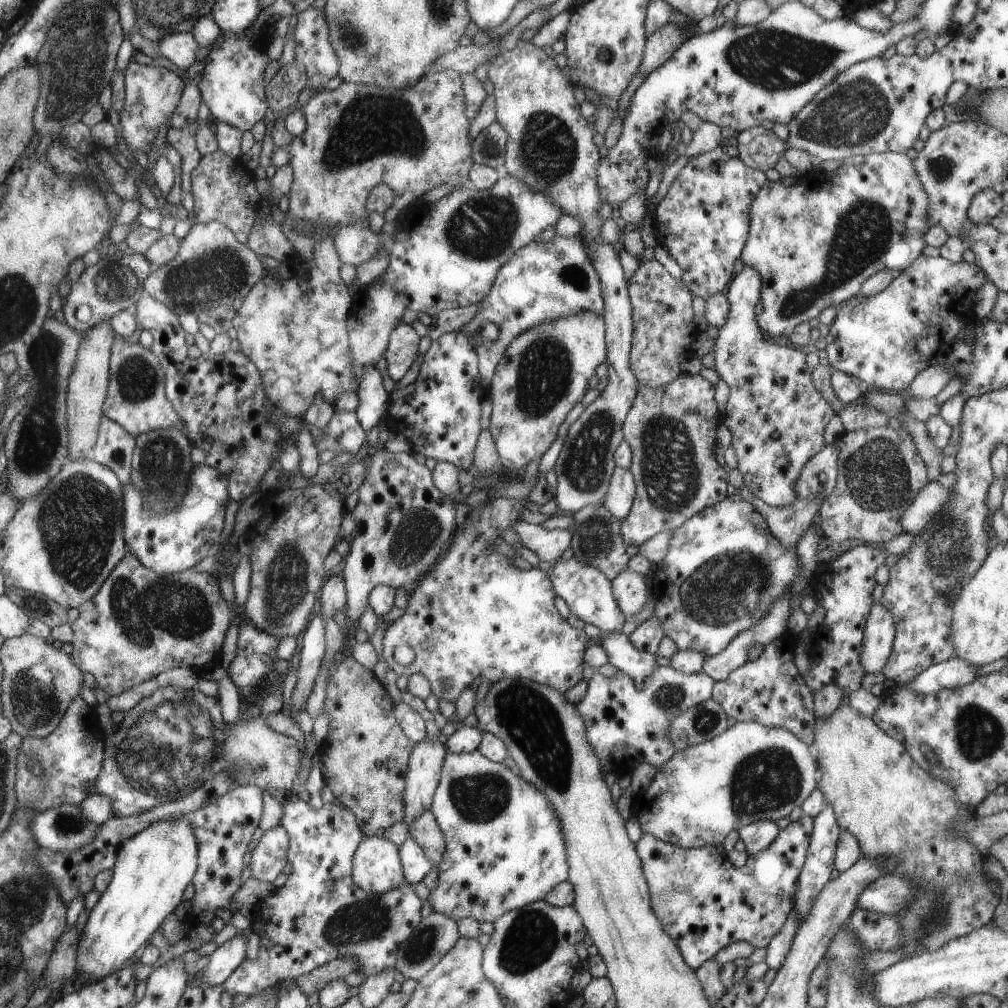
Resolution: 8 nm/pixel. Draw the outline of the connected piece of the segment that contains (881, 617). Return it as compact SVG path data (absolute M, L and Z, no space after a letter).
M880 601L872 606L863 627L859 662L864 674L882 670L891 652L893 639L894 620Z

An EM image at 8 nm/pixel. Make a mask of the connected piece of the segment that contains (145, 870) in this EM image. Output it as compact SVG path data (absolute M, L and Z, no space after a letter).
M185 817L154 822L124 843L113 868L111 884L90 912L79 943L76 972L84 979L83 984L102 981L125 966L127 958L157 930L165 916L171 914L173 908L181 902L183 888L192 881L197 868L197 856L197 839Z

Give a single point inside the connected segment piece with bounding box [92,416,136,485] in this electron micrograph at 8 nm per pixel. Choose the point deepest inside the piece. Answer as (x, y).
(115, 445)

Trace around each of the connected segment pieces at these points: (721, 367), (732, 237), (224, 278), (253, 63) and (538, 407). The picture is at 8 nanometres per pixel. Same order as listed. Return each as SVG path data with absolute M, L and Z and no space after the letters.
M744 265L727 286L724 295L728 300L728 315L721 328L718 328L718 336L711 351L715 357L713 369L729 388L723 422L731 432L730 445L736 454L736 469L742 474L743 485L749 488L756 499L772 507L782 507L797 498L795 481L801 476L802 466L822 449L823 430L831 420L833 410L813 386L813 381L809 378L812 370L807 368L803 360L805 356L799 350L761 340L761 331L758 324L755 324L753 312L753 306L759 300L759 284L762 284L760 274L749 265Z
M721 143L713 150L691 158L679 170L665 196L654 208L657 242L683 270L681 280L691 294L706 299L723 292L729 278L733 278L733 262L747 240L749 207L757 191L767 181L764 171L748 167L738 157L736 147L725 148Z
M220 222L195 223L180 240L179 250L163 266L153 268L142 282L143 293L164 304L175 314L212 309L219 305L231 305L235 298L244 298L251 287L264 274L257 255L246 243L240 243L235 235Z
M240 30L238 33L231 31L221 31L221 40L212 43L208 54L205 57L205 64L203 65L200 79L197 78L197 86L200 92L200 101L207 106L211 116L216 122L224 122L238 128L241 132L250 130L250 128L263 118L265 110L268 107L268 100L266 98L266 81L263 79L263 70L269 64L269 56L255 46L265 46L265 42L255 42L243 36L245 32Z
M590 310L577 311L553 320L537 323L524 330L511 341L494 370L488 386L492 411L489 432L496 444L503 471L507 474L521 472L530 460L538 458L555 440L555 428L565 415L582 401L587 390L587 380L595 366L606 360L605 322L602 313Z

